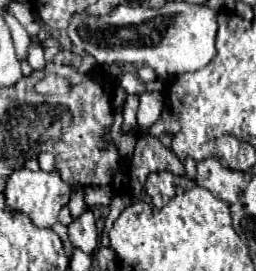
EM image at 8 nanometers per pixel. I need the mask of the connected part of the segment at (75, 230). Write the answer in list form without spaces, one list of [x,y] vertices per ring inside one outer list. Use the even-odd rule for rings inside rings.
[[[88,208],[82,212],[82,216],[74,218],[68,226],[68,236],[70,242],[80,248],[86,254],[92,254],[98,246],[98,230],[96,230],[96,220],[94,212]]]

